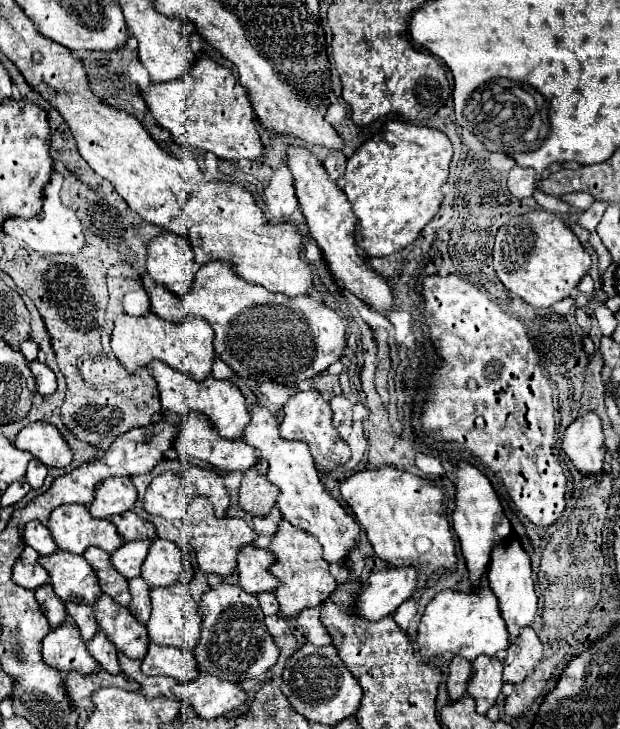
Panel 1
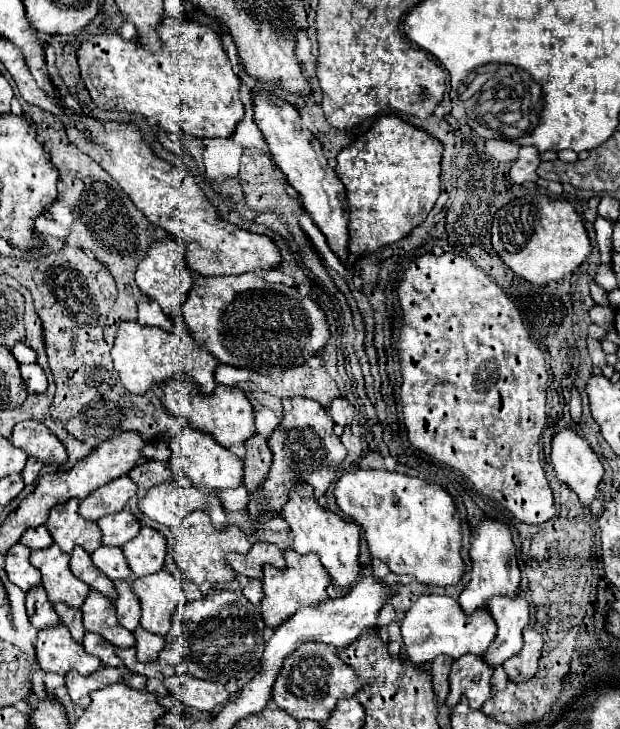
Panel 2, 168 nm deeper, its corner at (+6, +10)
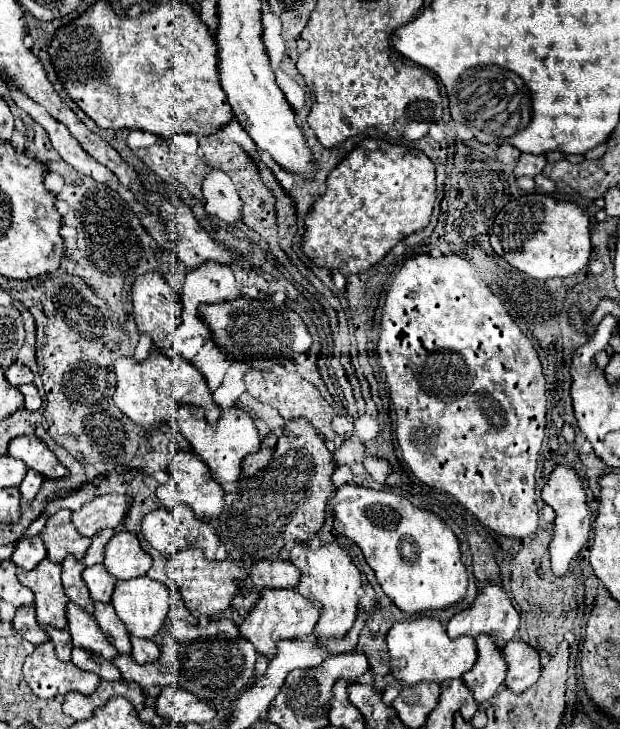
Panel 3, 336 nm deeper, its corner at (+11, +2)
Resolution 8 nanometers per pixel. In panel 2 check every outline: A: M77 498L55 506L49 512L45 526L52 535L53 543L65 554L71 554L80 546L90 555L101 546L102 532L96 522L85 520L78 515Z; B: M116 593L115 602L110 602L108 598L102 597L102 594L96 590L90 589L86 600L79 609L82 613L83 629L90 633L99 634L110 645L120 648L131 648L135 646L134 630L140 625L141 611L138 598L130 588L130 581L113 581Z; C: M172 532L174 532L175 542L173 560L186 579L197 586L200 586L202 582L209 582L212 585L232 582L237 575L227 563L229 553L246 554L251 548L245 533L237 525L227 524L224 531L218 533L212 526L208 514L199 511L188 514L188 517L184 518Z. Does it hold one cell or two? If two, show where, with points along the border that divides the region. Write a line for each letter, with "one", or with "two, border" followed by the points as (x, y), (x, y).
A: one
B: two, border (113, 603), (114, 616), (117, 621), (125, 629), (132, 632)
C: one

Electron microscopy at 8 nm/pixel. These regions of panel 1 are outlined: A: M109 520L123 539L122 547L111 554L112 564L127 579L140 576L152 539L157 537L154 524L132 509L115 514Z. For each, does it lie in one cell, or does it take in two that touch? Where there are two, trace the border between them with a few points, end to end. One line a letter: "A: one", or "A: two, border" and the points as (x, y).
A: two, border (151, 539), (140, 537), (123, 542)

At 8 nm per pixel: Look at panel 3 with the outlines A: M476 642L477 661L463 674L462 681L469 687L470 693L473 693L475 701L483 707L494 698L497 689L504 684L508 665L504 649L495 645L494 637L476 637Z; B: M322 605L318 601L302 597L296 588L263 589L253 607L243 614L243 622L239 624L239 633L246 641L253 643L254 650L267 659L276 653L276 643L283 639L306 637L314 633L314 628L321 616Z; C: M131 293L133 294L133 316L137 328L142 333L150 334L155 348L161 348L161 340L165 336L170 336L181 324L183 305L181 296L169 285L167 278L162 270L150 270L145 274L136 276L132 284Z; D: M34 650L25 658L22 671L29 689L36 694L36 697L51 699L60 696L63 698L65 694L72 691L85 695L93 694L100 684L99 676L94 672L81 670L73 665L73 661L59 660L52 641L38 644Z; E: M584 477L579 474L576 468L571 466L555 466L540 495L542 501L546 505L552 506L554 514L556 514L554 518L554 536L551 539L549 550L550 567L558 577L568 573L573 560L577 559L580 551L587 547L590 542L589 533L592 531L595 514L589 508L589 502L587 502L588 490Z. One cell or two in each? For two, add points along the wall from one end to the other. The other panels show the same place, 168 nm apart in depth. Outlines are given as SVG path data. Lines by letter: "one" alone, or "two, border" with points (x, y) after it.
A: one
B: one
C: one
D: one
E: one

